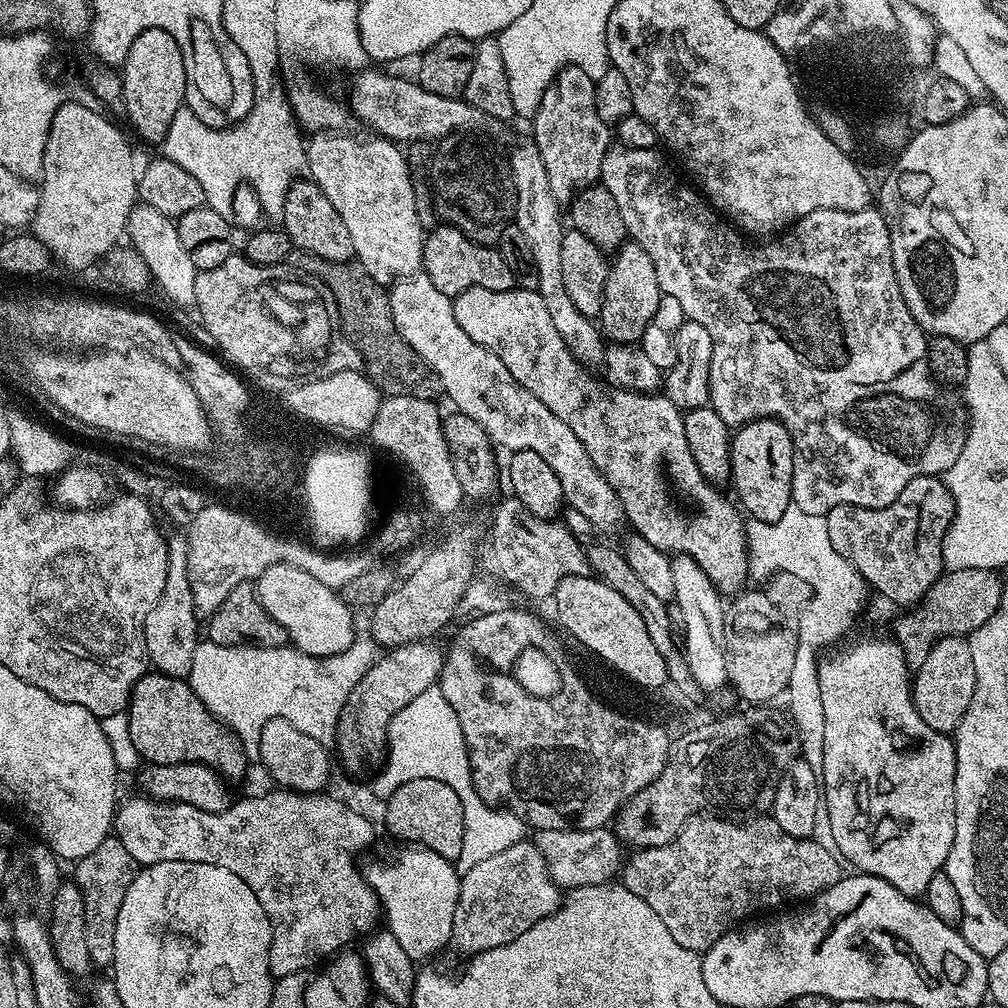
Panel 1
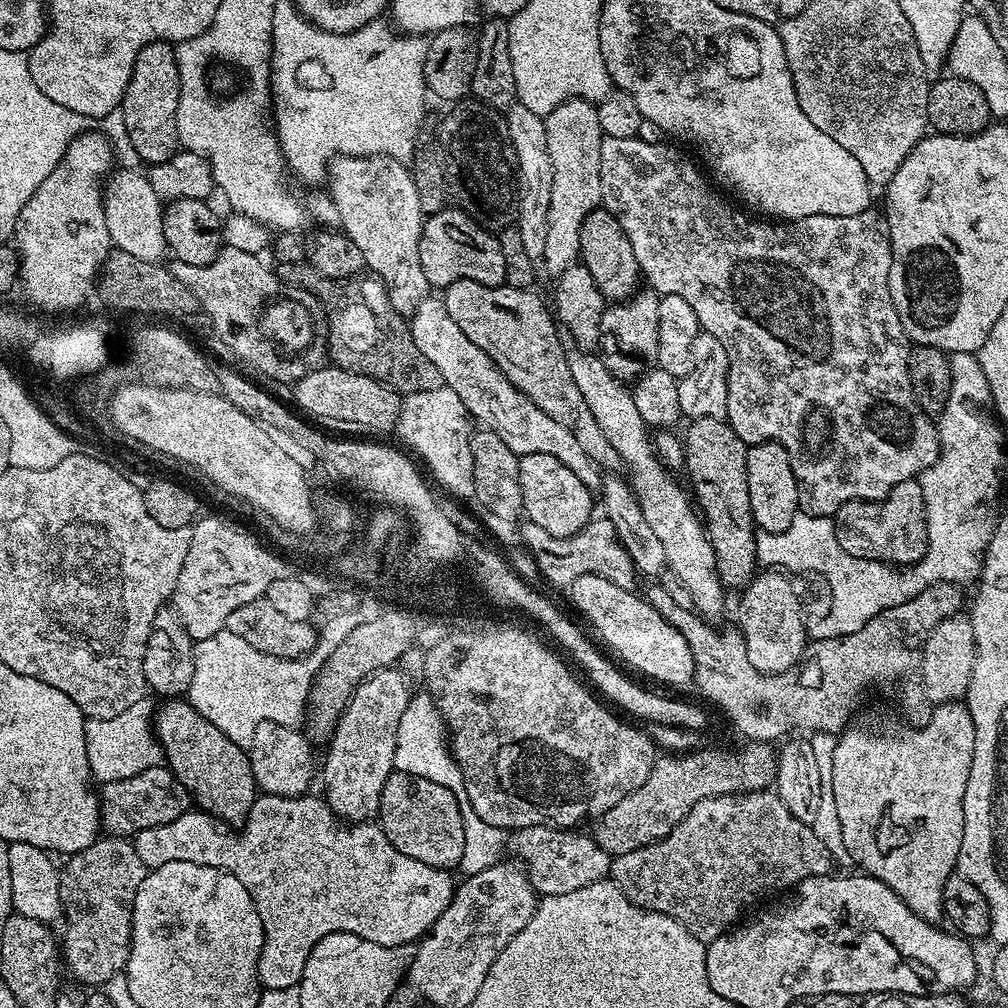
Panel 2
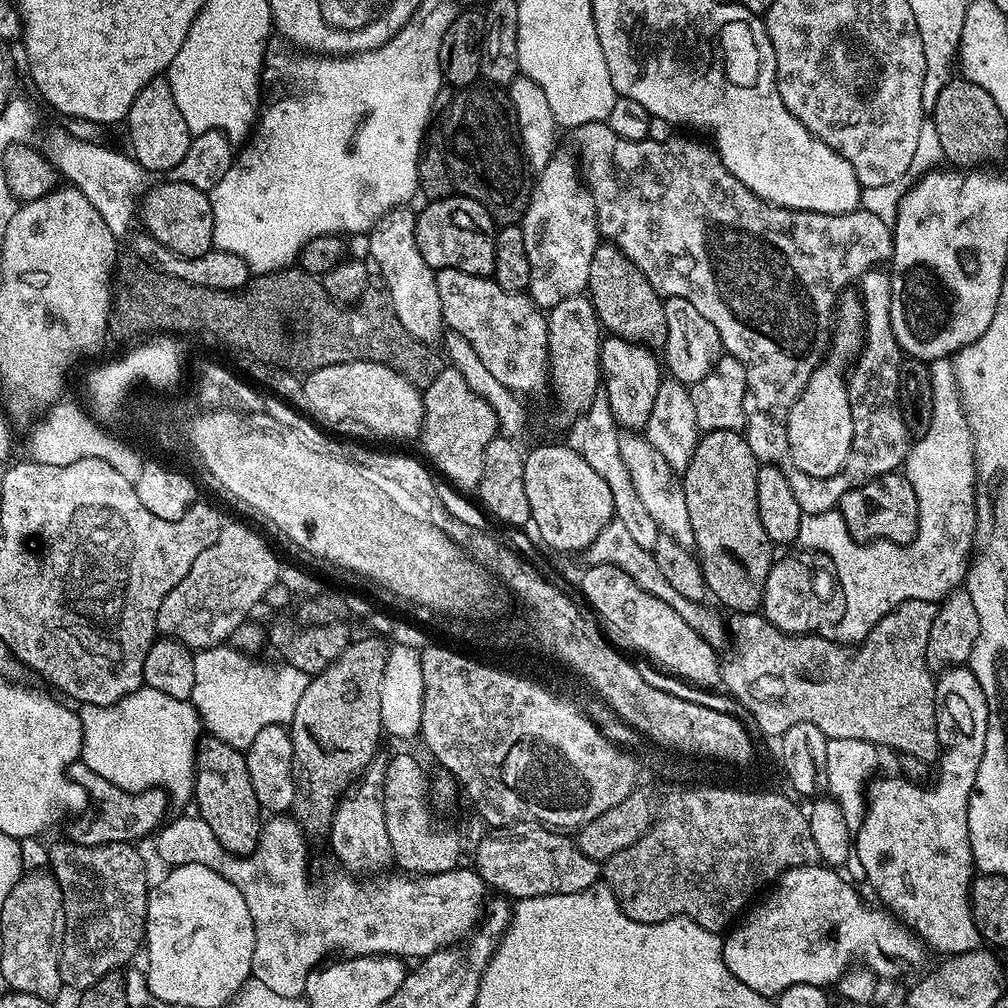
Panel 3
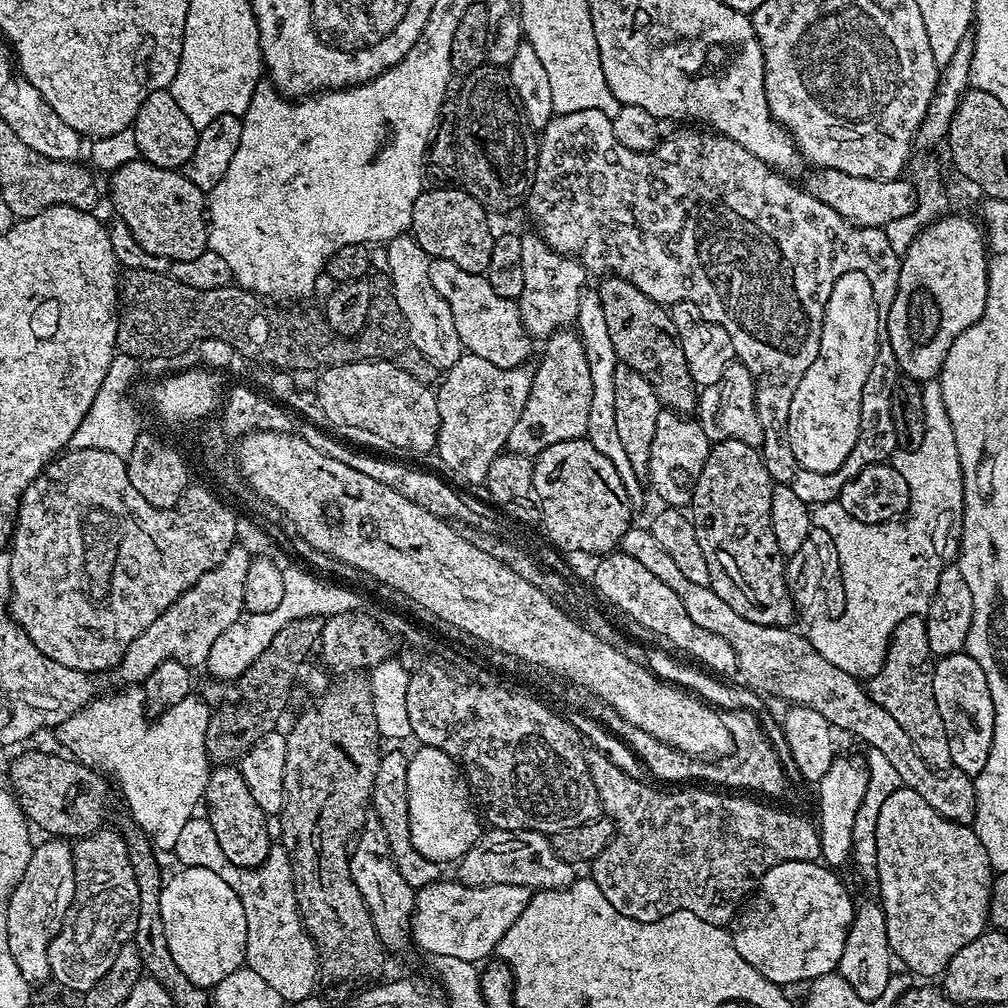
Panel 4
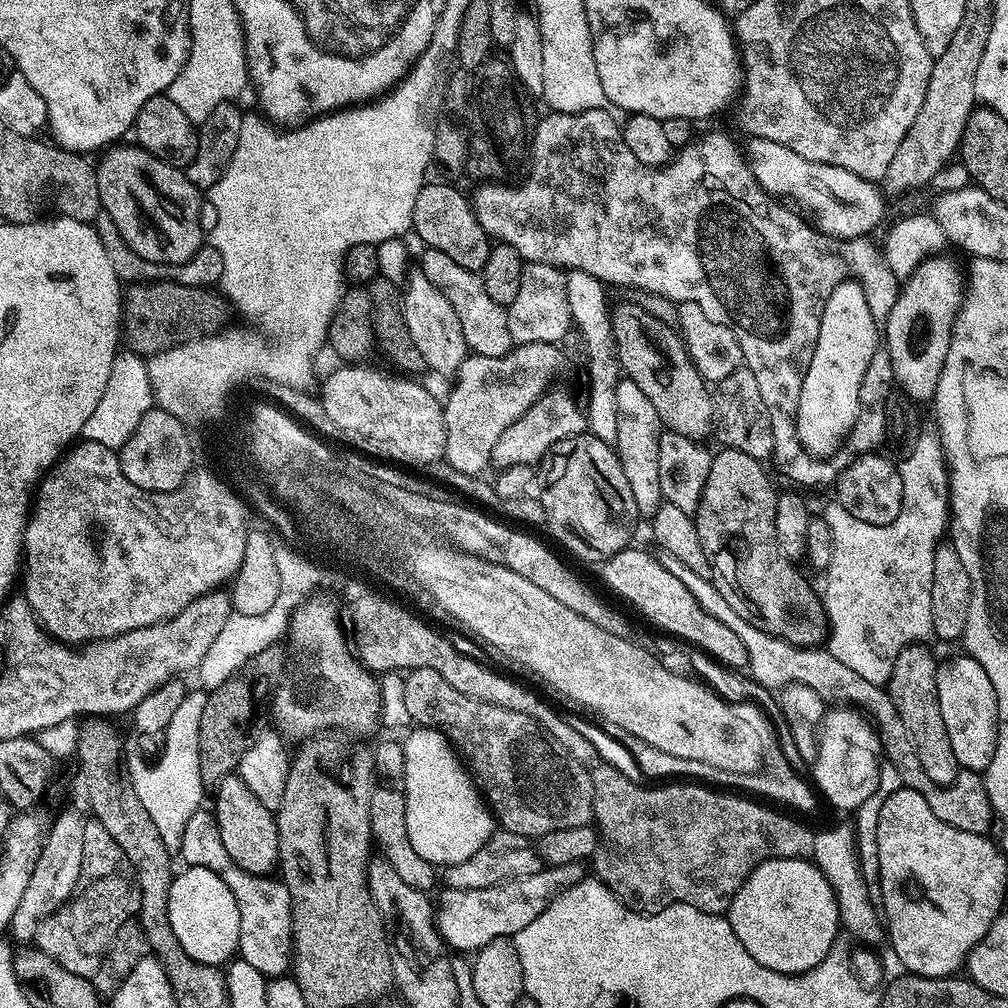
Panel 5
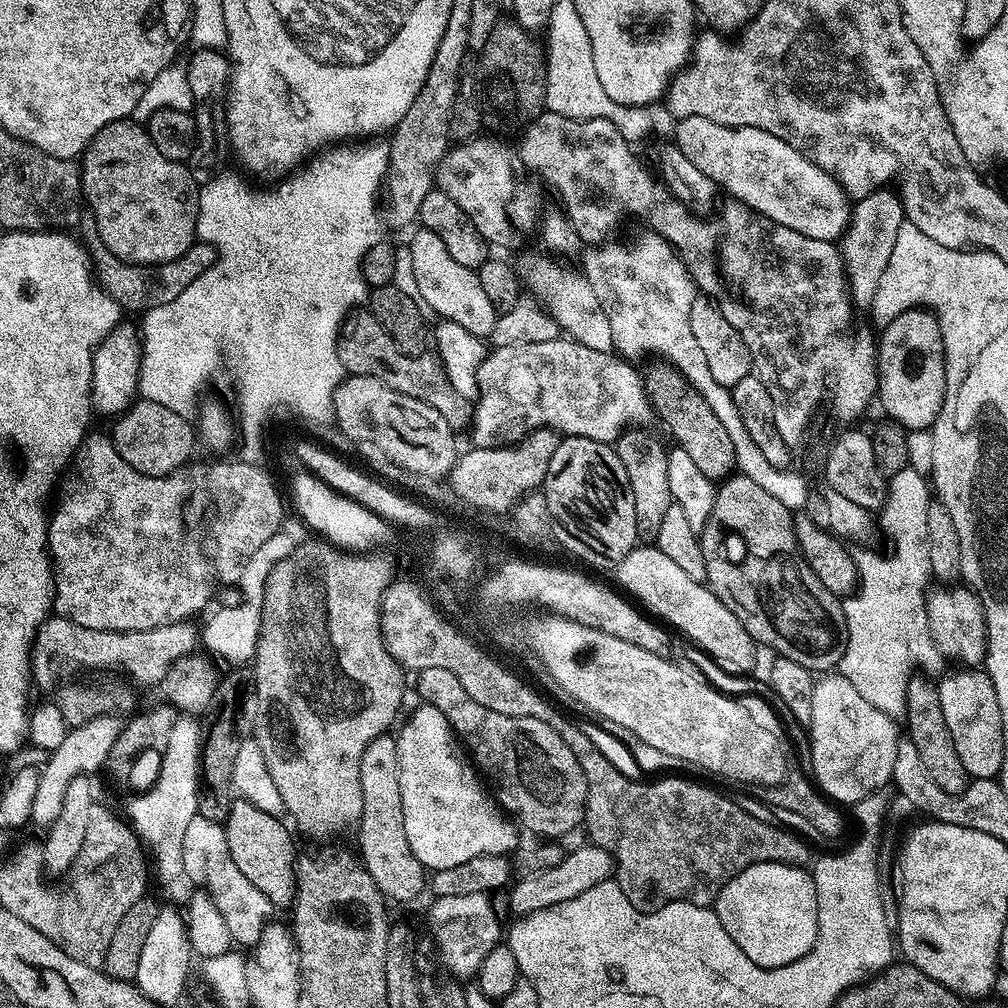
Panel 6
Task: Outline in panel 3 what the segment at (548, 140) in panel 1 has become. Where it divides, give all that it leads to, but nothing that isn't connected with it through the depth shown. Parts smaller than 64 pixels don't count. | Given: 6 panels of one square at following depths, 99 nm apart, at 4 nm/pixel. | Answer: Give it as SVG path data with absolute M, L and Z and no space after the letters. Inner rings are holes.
M557 150L550 162L539 169L537 176L540 177L537 180L535 177L524 218L519 223L526 242L526 259L530 262L530 282L526 292L542 310L558 306L562 298L581 295L587 289L590 261L602 240L596 226L592 191L582 179L581 169L580 172L576 169L577 157L569 152Z

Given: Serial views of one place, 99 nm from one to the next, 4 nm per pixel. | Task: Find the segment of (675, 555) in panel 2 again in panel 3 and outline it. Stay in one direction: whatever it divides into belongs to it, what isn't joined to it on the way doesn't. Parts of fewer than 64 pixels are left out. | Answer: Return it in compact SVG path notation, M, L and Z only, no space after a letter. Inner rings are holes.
M628 430L621 435L618 447L622 460L633 478L634 490L642 500L642 506L647 509L659 531L665 536L674 538L682 547L691 549L694 545L694 530L690 526L690 514L686 511L686 494L681 477L673 472L671 466L650 446L647 436Z

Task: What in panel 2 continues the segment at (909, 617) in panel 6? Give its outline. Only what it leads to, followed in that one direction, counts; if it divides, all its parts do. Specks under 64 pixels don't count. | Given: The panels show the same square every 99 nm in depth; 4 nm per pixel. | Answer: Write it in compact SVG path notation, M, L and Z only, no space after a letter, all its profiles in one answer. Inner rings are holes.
M953 352L948 357L948 369L950 370L950 394L944 403L944 409L940 411L938 417L938 431L940 434L940 455L925 472L921 472L918 479L922 486L922 498L924 499L924 509L926 510L926 518L928 519L928 549L926 554L917 564L909 564L907 566L893 566L884 564L880 560L867 560L866 558L854 558L854 554L846 554L846 550L842 550L842 546L838 546L838 538L836 537L836 525L829 517L811 516L805 512L800 512L794 522L790 522L790 526L786 526L786 530L781 532L761 532L756 534L756 563L763 566L767 560L785 560L785 562L794 562L795 564L808 564L809 560L844 560L846 562L846 570L850 572L842 572L838 576L838 580L846 580L846 582L834 582L836 595L836 608L844 608L844 612L836 612L836 620L832 620L832 624L840 624L845 630L861 628L866 626L866 622L870 622L870 618L874 618L882 610L886 610L890 606L898 606L902 600L914 598L922 590L926 590L932 584L938 582L950 582L951 584L959 584L968 586L968 583L979 581L980 571L984 565L984 552L988 548L990 538L996 529L996 521L998 519L998 507L996 508L996 499L1000 496L1000 467L1004 464L1004 436L1001 425L998 423L992 409L992 391L990 390L990 382L986 382L986 374L982 374L982 366L980 365L979 355L971 352Z

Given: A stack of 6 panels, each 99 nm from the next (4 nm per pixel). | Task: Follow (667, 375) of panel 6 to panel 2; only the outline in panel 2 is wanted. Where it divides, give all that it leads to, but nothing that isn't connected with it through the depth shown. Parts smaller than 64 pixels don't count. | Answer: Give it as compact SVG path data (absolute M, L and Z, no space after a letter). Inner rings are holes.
M595 208L582 222L579 259L586 266L586 270L590 270L594 282L598 282L598 290L603 294L605 301L631 300L637 295L636 283L641 283L642 273L638 266L638 258L634 258L634 246L630 246L626 230L622 230L618 218L614 218L614 214L607 208Z

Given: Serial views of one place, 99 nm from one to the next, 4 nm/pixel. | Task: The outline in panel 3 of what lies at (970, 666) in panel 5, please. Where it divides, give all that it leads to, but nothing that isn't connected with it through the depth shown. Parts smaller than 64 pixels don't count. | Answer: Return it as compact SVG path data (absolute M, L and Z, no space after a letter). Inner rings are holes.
M971 667L943 669L936 676L936 733L940 739L940 773L936 776L936 785L928 792L928 800L932 803L928 808L930 815L948 820L967 809L978 762L982 762L982 750L986 746L987 725L986 694Z

